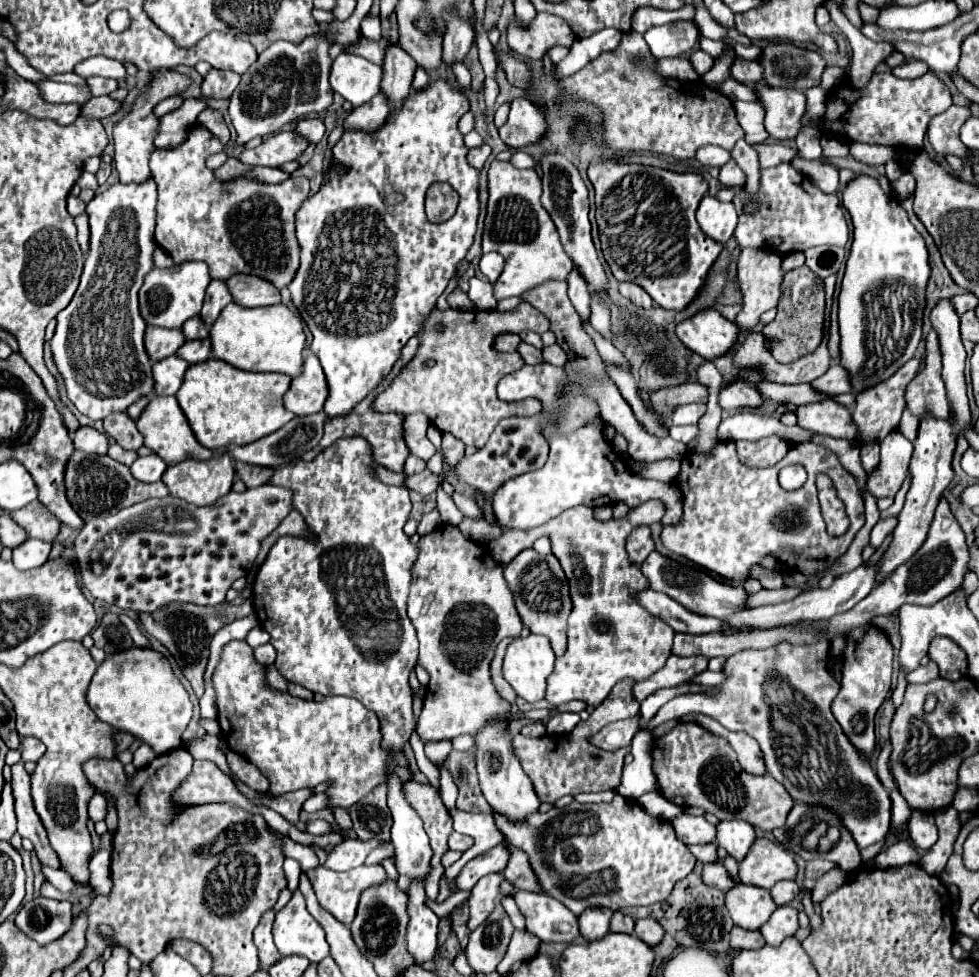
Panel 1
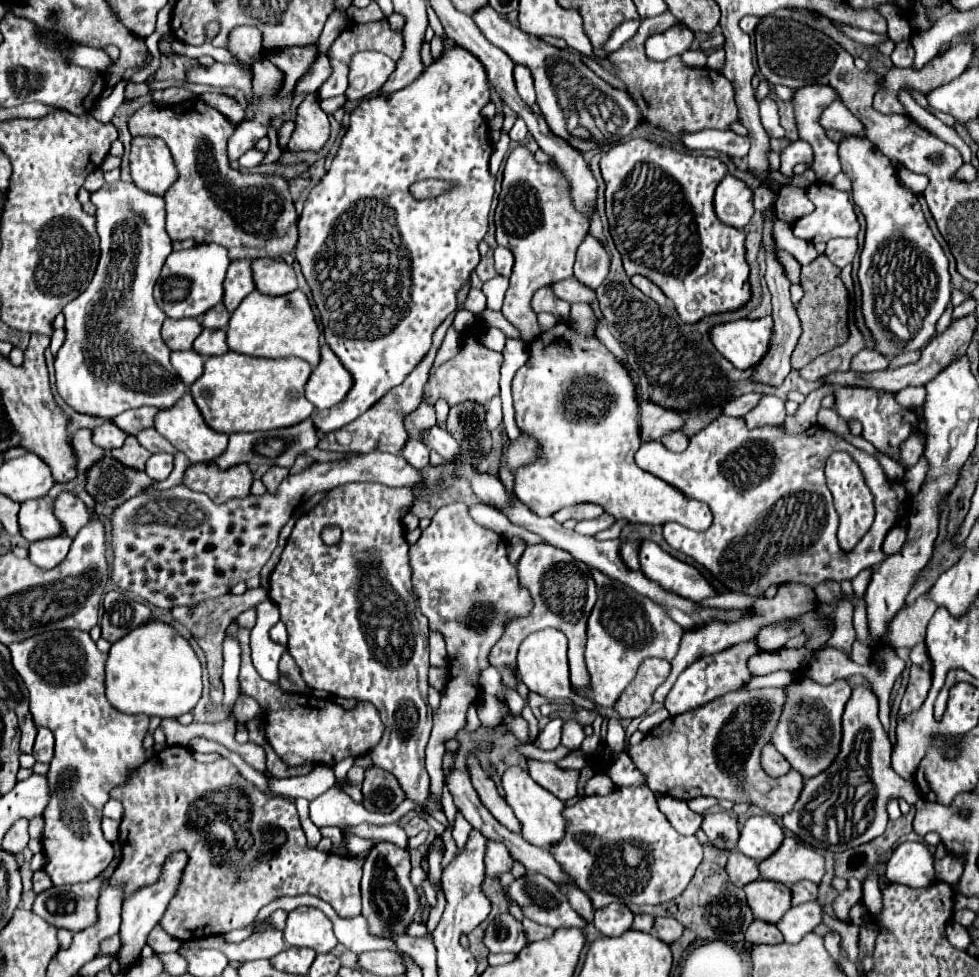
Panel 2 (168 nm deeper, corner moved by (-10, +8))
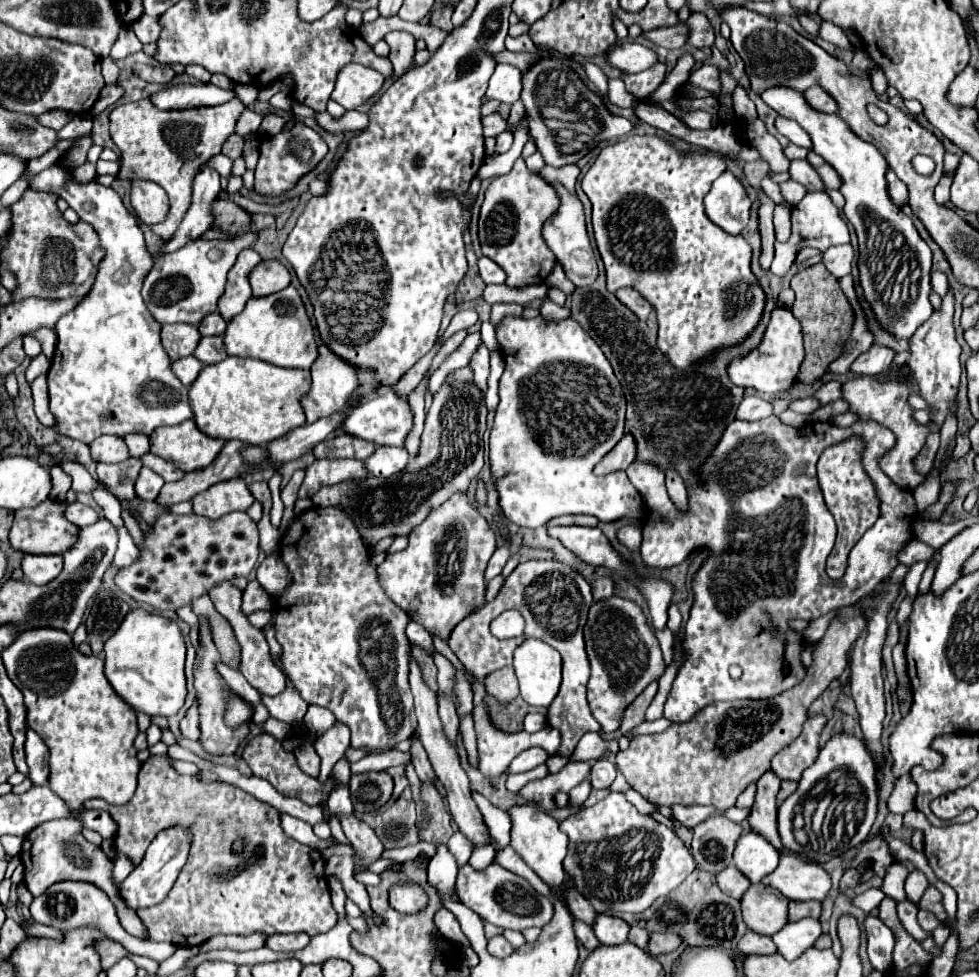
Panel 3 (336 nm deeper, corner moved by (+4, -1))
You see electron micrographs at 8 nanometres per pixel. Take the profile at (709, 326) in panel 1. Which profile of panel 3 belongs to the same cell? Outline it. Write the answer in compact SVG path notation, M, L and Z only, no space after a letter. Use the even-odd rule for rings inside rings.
M777 307L771 313L771 321L763 333L759 347L749 351L743 357L733 359L731 365L727 367L727 373L735 385L753 387L763 393L779 393L779 391L787 391L793 387L795 375L799 371L803 357L805 357L805 353L803 353L803 339L801 339L799 321L793 317L793 313L789 309Z

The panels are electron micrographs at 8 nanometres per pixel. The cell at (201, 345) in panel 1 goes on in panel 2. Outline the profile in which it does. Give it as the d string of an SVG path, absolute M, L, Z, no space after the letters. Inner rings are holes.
M205 328L201 332L201 336L195 340L193 348L201 356L219 356L219 354L225 354L229 350L225 338L227 338L225 330L209 330L209 328Z

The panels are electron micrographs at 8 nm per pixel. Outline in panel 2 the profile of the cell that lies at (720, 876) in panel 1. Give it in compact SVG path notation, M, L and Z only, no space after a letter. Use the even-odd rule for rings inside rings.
M737 850L729 854L729 860L727 860L725 868L727 868L729 880L735 886L739 886L739 888L743 888L749 882L753 882L753 880L759 878L759 864L755 860L751 860L751 858L739 854Z

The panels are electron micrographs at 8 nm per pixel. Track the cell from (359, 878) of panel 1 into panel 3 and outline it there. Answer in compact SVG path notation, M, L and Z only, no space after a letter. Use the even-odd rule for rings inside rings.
M151 755L151 757L141 765L139 783L137 783L135 795L133 795L125 805L111 807L111 805L105 803L103 799L91 799L91 801L87 801L85 805L87 805L89 809L105 809L107 813L111 813L113 821L115 821L117 827L119 827L119 839L117 839L117 833L115 833L115 839L113 839L115 851L125 853L135 867L139 865L139 861L141 861L143 855L145 855L145 849L147 849L149 843L157 837L159 831L181 825L181 827L185 827L185 829L189 831L189 835L191 835L189 859L187 859L183 871L179 873L179 877L177 877L177 881L175 881L173 889L169 891L167 899L165 899L163 903L155 905L155 907L141 909L141 921L145 923L151 941L167 941L167 943L173 943L175 947L197 947L197 945L205 943L209 937L213 937L213 935L217 935L217 933L249 935L249 933L255 933L255 931L261 931L261 933L265 933L265 935L273 935L273 933L301 933L301 931L305 931L307 935L315 937L315 935L327 933L327 931L333 929L335 923L337 923L337 913L335 913L335 909L333 909L333 905L331 905L331 893L329 893L327 875L325 875L325 861L323 861L321 853L317 853L315 849L311 849L311 847L307 847L307 845L301 845L301 843L297 843L295 839L287 837L287 835L283 833L281 825L279 825L279 811L277 811L275 807L271 807L271 805L267 805L267 803L263 803L263 801L257 801L253 795L249 795L249 793L245 793L245 791L241 791L241 789L237 789L237 787L233 787L233 785L229 785L229 783L215 783L215 781L213 781L213 783L205 783L205 781L201 781L197 775L177 775L167 757L155 757L155 755ZM239 839L245 843L245 847L243 847L239 853L235 853L235 851L233 851L233 843L239 841Z

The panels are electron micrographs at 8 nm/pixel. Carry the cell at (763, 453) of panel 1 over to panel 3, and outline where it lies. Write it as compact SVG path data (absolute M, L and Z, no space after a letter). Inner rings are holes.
M829 381L829 383L821 385L815 391L815 395L813 395L813 399L817 399L819 403L831 403L831 401L835 401L839 397L841 397L841 385L839 385L839 381Z

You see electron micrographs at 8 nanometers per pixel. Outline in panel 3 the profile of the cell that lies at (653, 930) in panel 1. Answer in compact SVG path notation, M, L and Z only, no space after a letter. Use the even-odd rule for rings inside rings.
M651 933L649 935L649 943L647 943L647 951L651 955L661 955L661 953L671 953L681 945L681 937L673 935L673 933Z

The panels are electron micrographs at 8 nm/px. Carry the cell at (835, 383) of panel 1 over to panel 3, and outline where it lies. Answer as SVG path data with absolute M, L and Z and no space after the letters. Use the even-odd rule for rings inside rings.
M873 345L869 351L865 351L863 355L859 355L853 361L851 373L855 373L855 375L879 375L891 367L893 355L895 353L891 349Z

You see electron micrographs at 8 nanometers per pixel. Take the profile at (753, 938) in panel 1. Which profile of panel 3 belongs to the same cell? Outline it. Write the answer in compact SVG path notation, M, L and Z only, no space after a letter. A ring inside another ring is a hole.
M747 931L747 933L741 937L737 949L739 949L743 955L773 955L773 953L777 951L777 947L775 947L775 943L771 941L771 937L759 935L759 933L755 933L755 931Z

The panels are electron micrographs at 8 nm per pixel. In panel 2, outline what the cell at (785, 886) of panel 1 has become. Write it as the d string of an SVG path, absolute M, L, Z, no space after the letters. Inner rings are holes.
M803 880L803 884L793 884L791 890L793 890L793 904L795 906L817 900L817 884Z

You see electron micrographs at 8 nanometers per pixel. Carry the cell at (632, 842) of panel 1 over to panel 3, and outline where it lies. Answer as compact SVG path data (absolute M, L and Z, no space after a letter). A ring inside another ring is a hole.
M611 791L609 797L605 797L597 805L579 809L577 813L561 821L561 829L569 837L569 851L563 861L563 869L573 879L573 887L593 905L593 909L597 909L597 913L643 913L659 897L665 897L675 887L679 887L681 881L695 869L693 855L683 845L683 841L663 823L639 815L637 809L625 799L625 793Z

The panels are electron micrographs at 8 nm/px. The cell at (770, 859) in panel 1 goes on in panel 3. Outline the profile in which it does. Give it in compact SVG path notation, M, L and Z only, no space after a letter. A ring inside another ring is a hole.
M781 853L777 869L761 883L795 901L823 901L831 889L831 877L825 873L825 869L813 861L807 861L805 857L797 857L795 853Z

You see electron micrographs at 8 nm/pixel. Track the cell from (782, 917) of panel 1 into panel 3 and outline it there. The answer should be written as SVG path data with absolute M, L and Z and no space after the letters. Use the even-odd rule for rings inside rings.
M805 917L803 921L787 923L781 931L777 931L771 939L777 945L777 951L789 961L797 959L805 949L813 947L815 939L821 935L821 925L817 919Z

